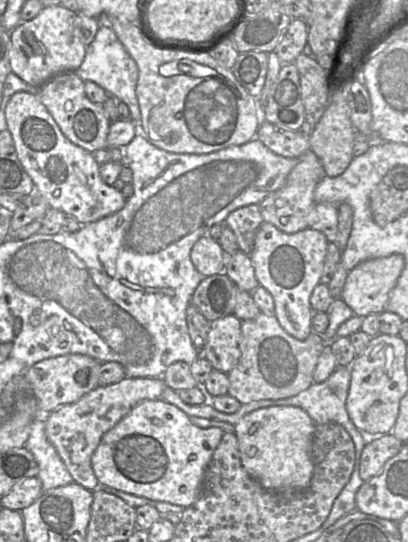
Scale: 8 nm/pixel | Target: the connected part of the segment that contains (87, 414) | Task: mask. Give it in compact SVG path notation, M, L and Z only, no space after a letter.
M126 377L120 382L98 386L78 401L63 405L45 417L45 432L73 482L94 491L99 482L92 469L92 455L102 437L134 407L143 401L161 399L166 388L162 377Z

